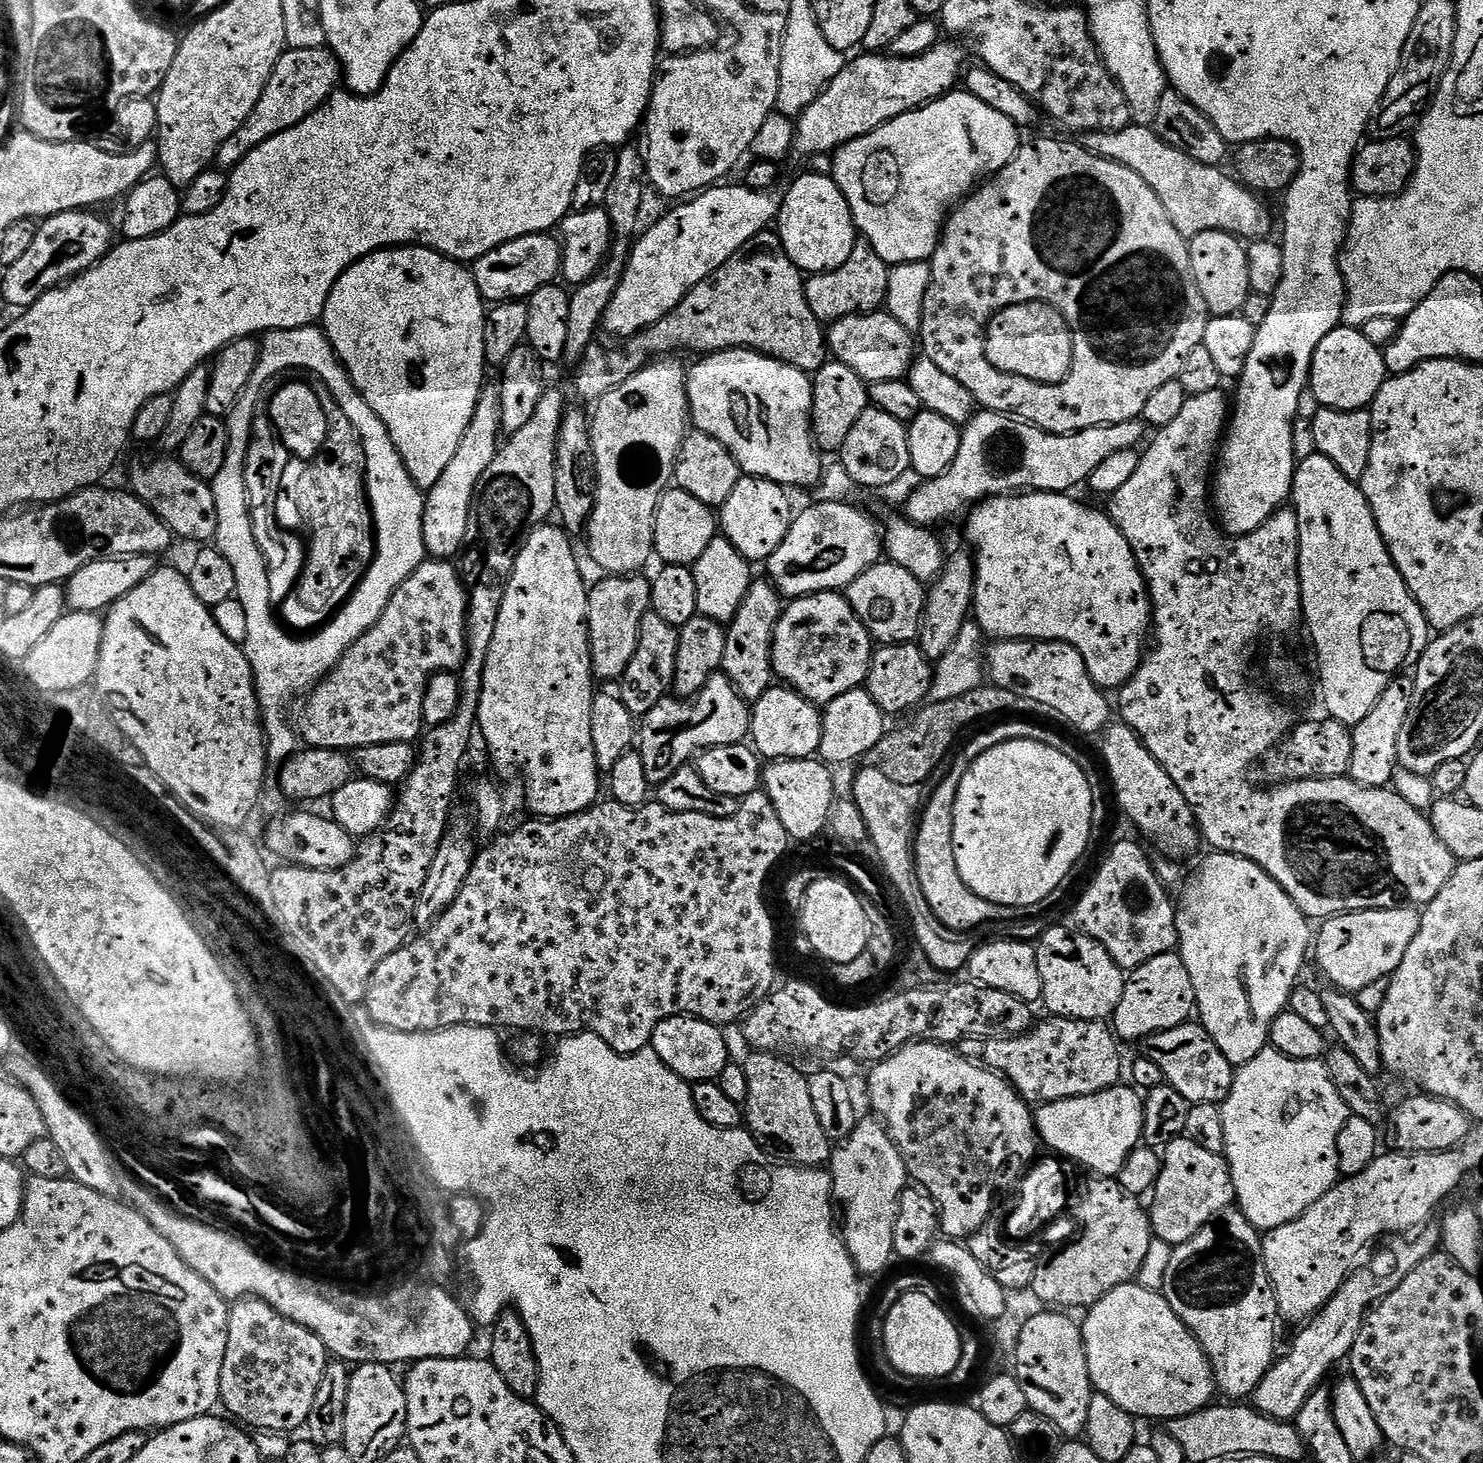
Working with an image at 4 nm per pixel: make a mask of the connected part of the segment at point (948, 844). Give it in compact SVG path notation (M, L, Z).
M1028 718L1009 720L1012 720L1009 724L996 724L993 728L978 733L960 753L957 751L951 757L953 760L952 765L950 765L951 760L947 765L948 773L937 782L936 789L930 792L916 825L916 835L912 842L912 861L916 863L918 886L926 898L934 918L938 918L938 922L942 922L942 926L955 932L971 933L972 928L980 928L983 924L1012 924L1015 920L1025 920L1028 924L1034 923L1035 920L1052 922L1055 921L1052 919L1068 903L1069 907L1074 900L1071 883L1065 882L1054 886L1054 890L1050 890L1050 894L1046 894L1046 898L1042 898L1042 902L1037 904L1031 904L1025 908L1002 906L974 894L974 890L970 890L970 886L966 886L966 882L962 882L962 874L958 874L958 862L954 858L954 802L958 798L958 786L968 772L968 767L982 754L986 754L986 750L994 750L994 746L1004 744L1008 740L1033 740L1056 748L1067 756L1075 757L1077 755L1075 742L1067 740L1062 733L1055 732L1052 728L1043 728L1040 724L1031 724L1028 721L1031 719Z

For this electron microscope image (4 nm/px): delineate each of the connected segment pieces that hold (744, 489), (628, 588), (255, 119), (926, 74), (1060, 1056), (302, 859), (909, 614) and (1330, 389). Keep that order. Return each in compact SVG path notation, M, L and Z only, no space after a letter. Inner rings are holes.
M741 475L738 486L734 486L734 494L730 494L719 509L719 531L749 562L767 562L774 550L782 546L782 538L786 538L794 515L794 507L784 492L787 491L781 485L769 480Z
M644 574L605 575L588 593L588 645L592 675L600 682L619 681L638 646L638 626L652 606L652 582Z
M323 46L316 49L285 50L270 74L270 82L266 82L266 90L262 90L258 106L250 114L250 118L246 118L246 122L242 122L242 126L238 126L238 130L234 130L234 134L230 134L230 138L226 138L226 142L221 146L218 153L219 167L224 170L236 168L242 158L250 154L250 150L262 146L262 142L274 138L274 134L282 134L298 126L298 122L324 107L325 102L341 84L340 61L336 59L331 48Z
M941 42L926 50L926 54L914 58L902 58L891 54L860 54L857 60L849 59L842 71L823 88L806 106L806 110L795 117L795 145L794 152L800 158L807 158L819 152L835 153L836 149L849 144L854 138L862 138L862 134L870 134L878 126L898 118L915 108L921 108L936 100L939 96L947 96L957 87L965 69L964 52L959 43Z
M1049 1015L1048 1020L1033 1023L1021 1036L990 1040L983 1045L983 1063L992 1071L1005 1077L1012 1089L1030 1106L1039 1106L1069 1100L1079 1096L1098 1094L1107 1088L1115 1088L1120 1080L1120 1048L1118 1037L1103 1020L1075 1020L1065 1016Z
M292 812L289 816L270 821L262 839L263 847L292 866L317 868L323 872L345 868L356 857L357 841L346 830L342 830L338 821L324 816L315 816L312 812Z
M891 562L872 564L848 584L846 595L854 614L858 614L877 645L910 644L919 637L924 622L926 588L910 570L902 570L902 566Z
M1341 326L1326 334L1326 338L1318 342L1318 350L1314 350L1310 389L1321 408L1358 412L1367 409L1376 399L1388 375L1383 351L1376 348L1374 342L1366 342L1361 329Z

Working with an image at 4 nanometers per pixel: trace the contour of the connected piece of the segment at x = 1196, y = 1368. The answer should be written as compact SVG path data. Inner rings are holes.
M1139 1282L1119 1284L1117 1288L1110 1290L1110 1294L1106 1294L1098 1303L1093 1304L1091 1308L1087 1309L1085 1316L1088 1317L1082 1320L1082 1331L1084 1334L1086 1362L1090 1370L1092 1386L1095 1391L1101 1392L1106 1398L1110 1398L1110 1402L1118 1402L1118 1406L1122 1406L1122 1410L1126 1410L1131 1416L1137 1418L1145 1416L1148 1420L1161 1420L1161 1422L1189 1416L1198 1410L1209 1407L1213 1403L1216 1391L1215 1384L1211 1380L1211 1368L1206 1354L1202 1350L1200 1343L1194 1338L1192 1331L1180 1321L1178 1314L1174 1314L1174 1310L1166 1302L1164 1295L1146 1290Z

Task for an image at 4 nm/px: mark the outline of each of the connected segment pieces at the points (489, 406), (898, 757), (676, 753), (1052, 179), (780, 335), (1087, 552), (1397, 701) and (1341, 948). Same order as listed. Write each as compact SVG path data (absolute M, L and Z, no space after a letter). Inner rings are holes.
M485 386L480 392L474 418L470 418L470 426L466 426L462 442L458 442L458 451L454 453L454 459L446 465L446 470L442 470L442 478L438 478L438 482L427 489L424 497L422 538L425 553L431 559L451 561L459 557L460 551L464 549L466 522L470 522L470 502L474 498L478 478L482 478L486 466L494 462L501 440L500 390L496 386Z
M988 682L979 688L970 690L970 694L962 694L962 698L950 698L950 702L938 702L937 704L925 703L911 717L913 720L909 724L904 724L901 728L894 729L893 732L892 729L885 731L878 746L874 746L874 750L868 752L866 760L871 767L882 770L886 778L902 786L923 785L924 779L940 763L941 765L945 763L946 757L953 751L952 743L955 742L956 735L967 724L972 724L975 720L984 720L987 716L996 716L999 712L1032 714L1028 712L1036 712L1037 708L1034 702L1030 702L1030 698L1022 698L1016 692L1002 690L996 684ZM944 755L946 755L945 760Z
M723 674L711 676L708 684L697 696L691 698L665 698L642 717L638 728L638 750L642 754L642 766L646 766L649 785L658 786L670 778L679 768L685 767L697 754L706 748L739 744L750 732L750 704L736 693L730 678Z
M1036 140L1033 144L1025 143L1020 151L1016 153L1015 158L1001 172L989 175L975 191L965 196L963 200L959 201L951 209L948 219L944 221L944 230L940 234L940 241L934 250L930 263L932 265L930 270L930 290L926 290L926 302L922 302L922 322L918 333L919 347L920 344L924 347L923 355L930 362L935 362L945 374L950 374L950 378L956 379L957 382L962 382L962 386L966 386L966 390L970 390L970 394L975 398L977 405L981 409L989 412L1003 412L1021 420L1027 420L1028 423L1036 425L1042 431L1055 432L1057 436L1067 436L1069 432L1081 432L1087 428L1102 428L1106 424L1117 424L1118 422L1126 422L1127 420L1143 417L1146 398L1150 398L1150 394L1154 394L1154 390L1158 390L1158 386L1163 386L1164 383L1177 379L1182 370L1182 365L1186 362L1186 357L1194 351L1194 346L1204 343L1206 326L1210 319L1206 302L1192 277L1188 240L1176 229L1174 222L1170 222L1162 202L1158 202L1158 194L1154 194L1154 190L1150 190L1150 186L1146 186L1146 182L1142 182L1142 178L1138 178L1138 174L1134 174L1134 170L1117 164L1115 160L1103 160L1101 156L1096 156L1093 152L1086 151L1085 148L1081 148L1079 143L1076 142L1067 144L1064 140ZM1032 296L1044 296L1044 300L1056 300L1056 306L1064 308L1064 316L1068 316L1068 320L1072 320L1072 332L1076 332L1074 354L1072 355L1072 380L1068 380L1068 384L1060 384L1060 388L1036 388L1036 382L1012 380L1012 376L1000 376L1000 372L992 372L992 366L985 366L984 356L980 356L980 324L984 324L984 320L988 320L988 312L992 312L992 304L1008 304L1008 300L1032 300Z
M772 230L760 232L750 238L747 246L738 250L717 272L710 274L710 278L698 282L698 286L694 286L694 290L690 290L690 294L686 294L686 298L682 298L682 302L678 302L678 306L670 310L666 318L617 343L620 344L617 348L607 348L601 342L593 342L579 364L575 365L576 392L582 399L595 402L610 389L622 386L626 378L638 374L653 360L684 351L711 354L727 352L730 348L747 348L750 352L758 352L803 372L815 374L823 364L828 363L830 353L825 325L816 317L814 310L810 310L810 302L806 302L805 283L805 273L786 254L779 235Z
M1025 490L1010 496L990 496L981 500L967 513L968 525L964 532L973 544L974 559L976 562L976 595L974 597L974 619L980 626L985 637L996 640L1061 640L1064 644L1074 646L1078 654L1086 662L1086 670L1096 685L1105 690L1118 690L1138 670L1140 661L1146 655L1144 643L1149 643L1150 629L1152 628L1152 601L1148 599L1148 587L1144 575L1136 561L1134 550L1126 538L1122 538L1122 530L1114 526L1112 517L1107 511L1096 508L1087 508L1071 495L1063 492L1033 492Z
M1398 674L1382 690L1382 698L1374 702L1374 710L1362 718L1352 728L1352 741L1354 754L1350 758L1348 776L1354 782L1371 788L1387 788L1393 783L1398 771L1396 759L1398 758L1398 734L1402 734L1402 726L1406 722L1406 714L1410 714L1410 706L1414 698L1415 679L1408 674Z
M1416 906L1371 908L1361 912L1341 912L1319 925L1314 936L1314 956L1320 972L1331 987L1345 994L1361 992L1370 982L1391 977L1398 970L1414 934L1418 934L1421 909Z

